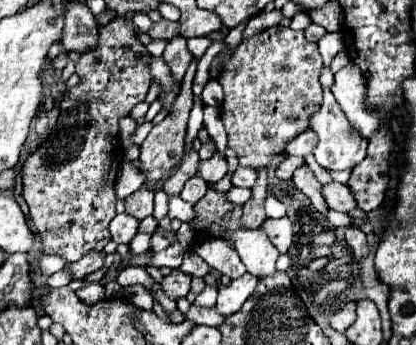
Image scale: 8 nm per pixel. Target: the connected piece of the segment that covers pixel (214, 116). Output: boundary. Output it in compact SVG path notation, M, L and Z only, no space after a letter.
M205 107L205 129L209 131L211 139L217 143L219 147L219 153L225 151L225 145L227 145L227 135L225 135L225 129L223 129L223 123L221 123L221 117L219 117L219 109L217 107Z

